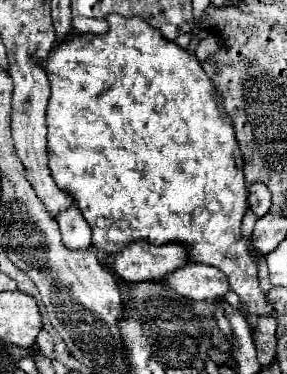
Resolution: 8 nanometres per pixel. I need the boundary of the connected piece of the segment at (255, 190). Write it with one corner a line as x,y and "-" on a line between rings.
263,182
249,184
249,206
257,218
265,216
271,206
271,192

